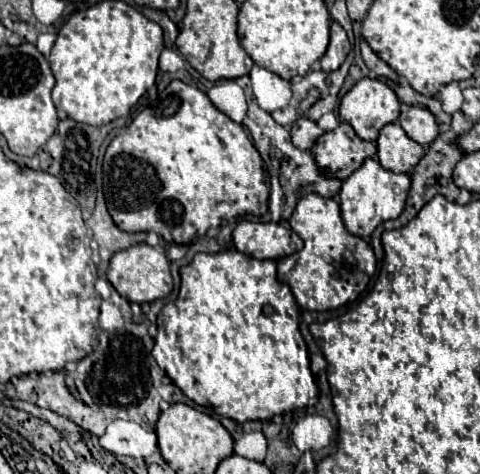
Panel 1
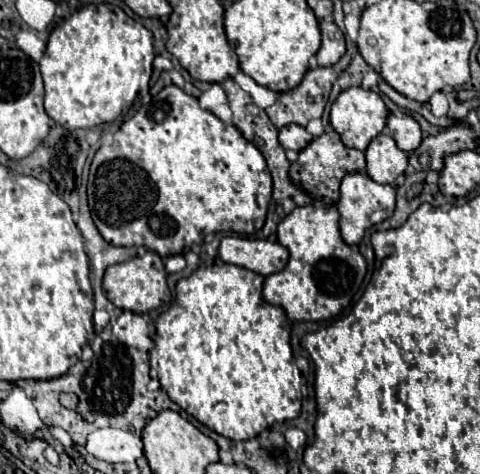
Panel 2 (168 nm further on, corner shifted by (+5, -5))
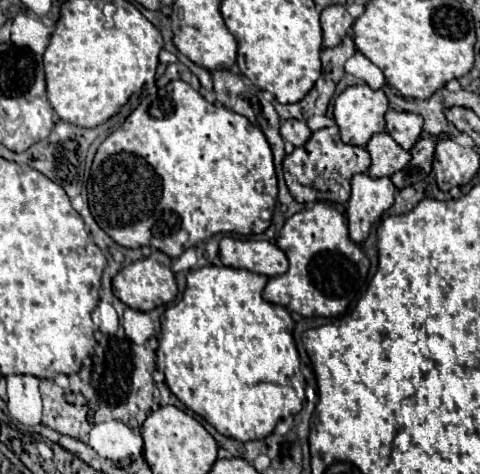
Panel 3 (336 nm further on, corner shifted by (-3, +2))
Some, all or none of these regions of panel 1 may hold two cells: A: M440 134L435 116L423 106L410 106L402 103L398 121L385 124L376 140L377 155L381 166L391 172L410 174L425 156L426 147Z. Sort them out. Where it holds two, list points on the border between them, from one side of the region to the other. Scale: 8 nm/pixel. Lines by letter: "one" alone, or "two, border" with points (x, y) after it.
A: two, border (398, 121), (400, 127), (410, 137), (425, 147)

